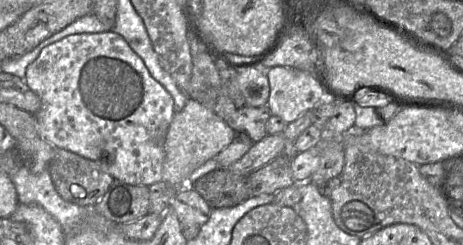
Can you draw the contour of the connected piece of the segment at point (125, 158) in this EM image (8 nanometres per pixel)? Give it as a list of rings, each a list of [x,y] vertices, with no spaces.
[[[113,30],[99,33],[80,33],[64,37],[42,49],[39,56],[27,67],[25,83],[40,98],[40,109],[33,114],[38,123],[39,136],[50,144],[90,160],[99,162],[102,168],[114,179],[131,185],[147,186],[162,181],[165,158],[164,142],[170,122],[175,114],[174,100],[171,94],[152,77],[143,60],[128,45],[126,40]]]

